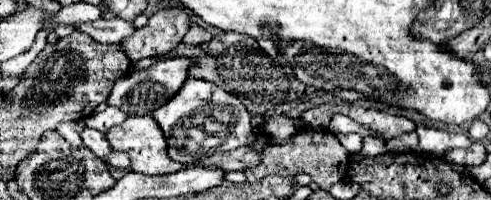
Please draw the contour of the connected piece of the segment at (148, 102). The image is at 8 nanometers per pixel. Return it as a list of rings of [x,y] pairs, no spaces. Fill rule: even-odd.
[[[186,57],[160,59],[154,65],[150,65],[146,71],[128,73],[128,77],[120,77],[114,83],[114,89],[112,89],[110,97],[108,97],[108,103],[120,107],[128,115],[152,115],[152,111],[156,111],[160,105],[168,103],[172,99],[172,95],[176,95],[176,91],[182,89],[184,81],[190,77],[188,75],[188,69],[194,63],[196,61],[186,59]]]

